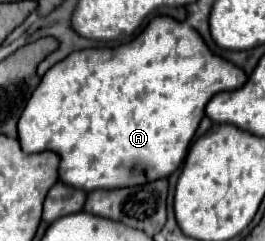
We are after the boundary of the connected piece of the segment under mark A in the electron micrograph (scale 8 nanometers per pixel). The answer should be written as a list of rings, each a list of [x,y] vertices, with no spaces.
[[[157,16],[153,18],[147,28],[137,36],[133,38],[131,42],[123,44],[123,46],[117,46],[117,48],[87,48],[87,50],[79,50],[79,52],[73,52],[69,54],[65,60],[57,62],[53,68],[49,68],[45,72],[45,76],[41,78],[37,90],[31,94],[19,122],[17,122],[17,134],[19,134],[19,144],[21,144],[21,150],[27,150],[27,154],[31,152],[45,152],[45,150],[53,150],[59,154],[61,162],[59,162],[59,180],[73,186],[73,188],[79,188],[79,190],[85,190],[85,192],[91,192],[91,190],[115,190],[115,188],[125,188],[125,186],[139,186],[139,184],[145,184],[145,182],[155,182],[157,178],[169,178],[185,160],[187,156],[187,148],[199,128],[199,122],[205,114],[205,104],[215,96],[219,94],[221,90],[235,90],[235,88],[241,88],[241,84],[247,82],[247,76],[243,70],[239,70],[237,66],[233,66],[231,62],[225,62],[223,58],[215,56],[207,44],[203,42],[203,38],[193,30],[189,28],[189,24],[183,24],[183,22],[177,22],[173,18],[167,18],[167,16]]]

